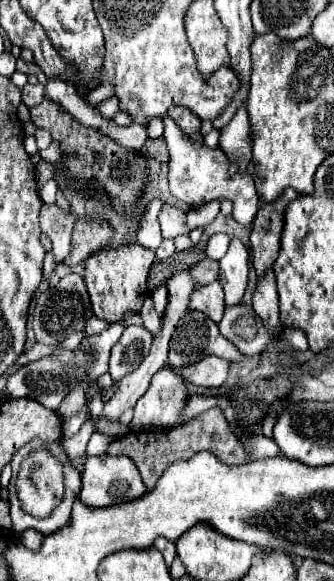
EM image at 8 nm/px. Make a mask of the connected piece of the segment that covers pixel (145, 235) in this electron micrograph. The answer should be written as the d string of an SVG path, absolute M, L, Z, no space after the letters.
M154 199L148 209L146 209L146 215L144 219L140 221L140 231L138 231L138 243L142 247L148 247L152 251L158 249L162 237L160 237L160 223L158 223L158 213L160 209L164 207L164 201L162 199Z

